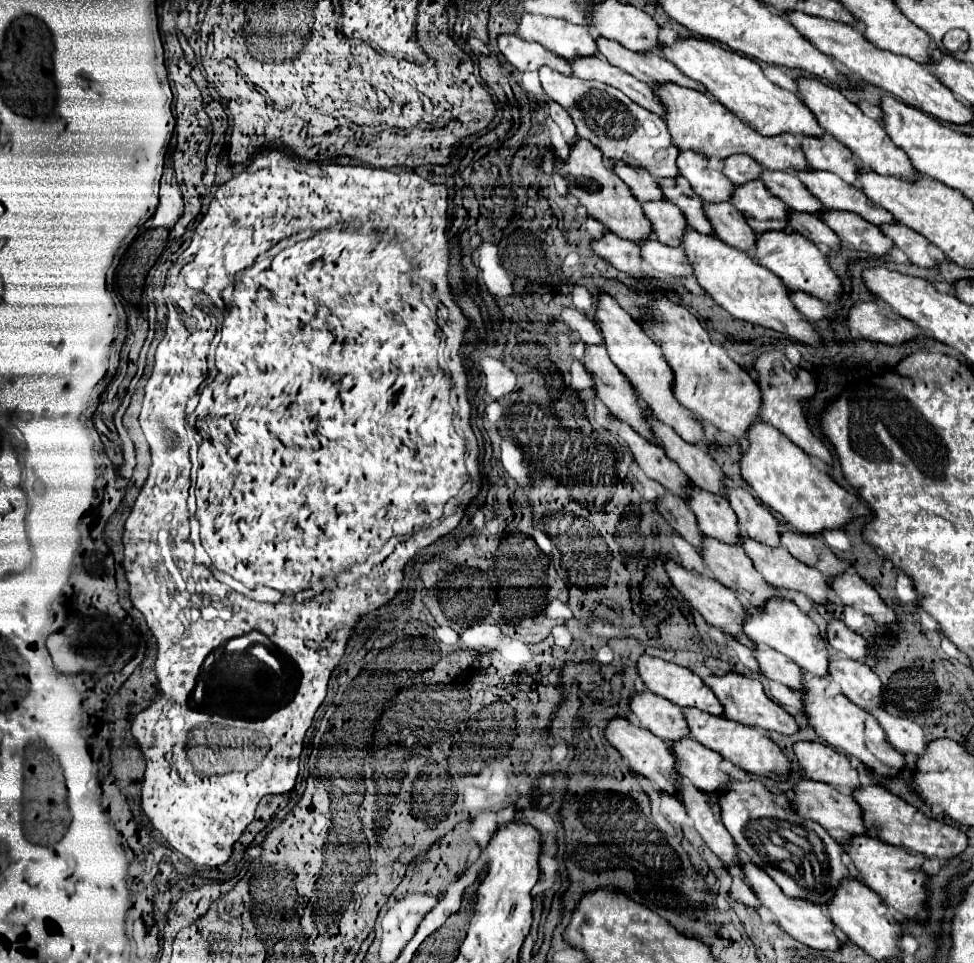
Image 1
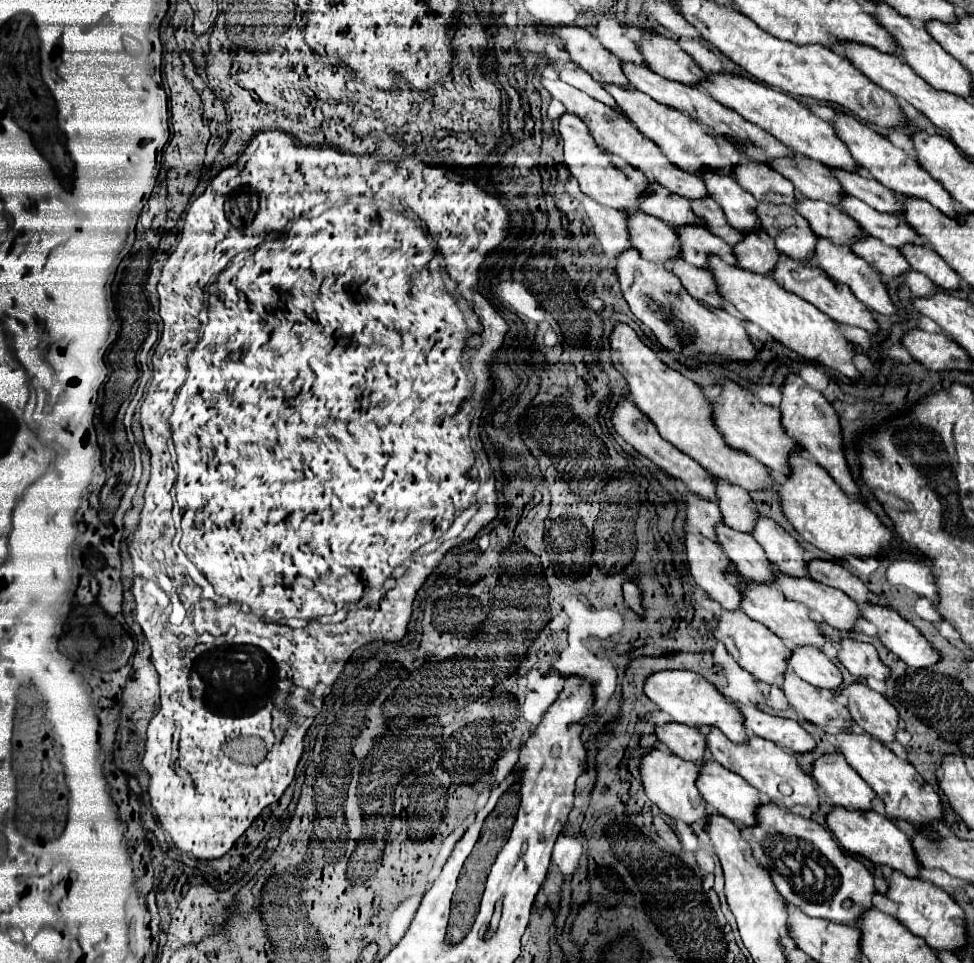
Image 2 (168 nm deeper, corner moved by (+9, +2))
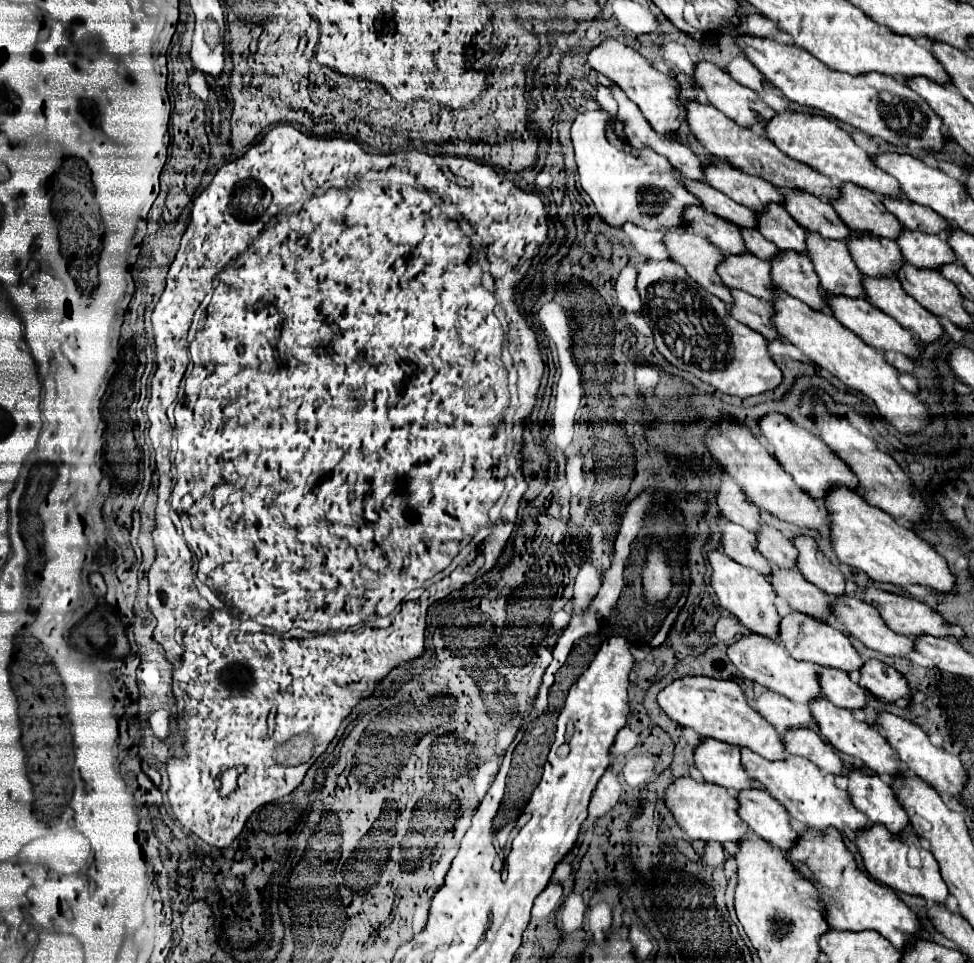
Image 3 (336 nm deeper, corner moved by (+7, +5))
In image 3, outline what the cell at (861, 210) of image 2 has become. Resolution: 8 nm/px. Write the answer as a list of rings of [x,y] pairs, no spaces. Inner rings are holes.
[[[903,228],[895,242],[901,248],[903,258],[919,268],[937,268],[947,262],[955,262],[951,246],[937,234],[925,234]]]

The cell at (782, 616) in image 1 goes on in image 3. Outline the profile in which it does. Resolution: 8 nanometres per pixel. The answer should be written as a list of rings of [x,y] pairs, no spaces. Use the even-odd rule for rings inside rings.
[[[821,666],[819,686],[823,690],[823,696],[839,708],[855,710],[865,706],[867,692],[859,684],[855,684],[843,670]]]

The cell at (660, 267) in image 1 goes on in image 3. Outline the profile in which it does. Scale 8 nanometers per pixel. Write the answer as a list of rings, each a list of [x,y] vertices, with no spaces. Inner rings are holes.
[[[729,288],[729,292],[731,292],[733,302],[727,304],[727,308],[735,320],[761,332],[767,340],[779,338],[779,334],[775,332],[775,328],[771,324],[771,316],[769,316],[771,306],[767,302],[763,302],[763,300],[743,292],[743,290],[737,290],[737,288]]]

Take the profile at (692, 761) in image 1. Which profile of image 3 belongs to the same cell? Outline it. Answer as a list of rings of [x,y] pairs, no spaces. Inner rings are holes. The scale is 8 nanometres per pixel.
[[[749,788],[737,792],[737,812],[747,826],[761,836],[763,840],[779,846],[781,850],[789,850],[793,842],[799,838],[801,828],[793,824],[787,810],[769,796],[769,792],[759,788]]]

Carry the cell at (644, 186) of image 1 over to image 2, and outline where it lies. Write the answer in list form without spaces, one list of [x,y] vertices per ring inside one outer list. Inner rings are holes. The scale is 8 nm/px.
[[[653,183],[651,187],[655,189],[655,193],[641,197],[641,207],[647,215],[663,219],[673,227],[681,227],[681,223],[699,223],[705,227],[705,223],[701,223],[697,215],[693,215],[693,209],[689,207],[689,199],[669,193],[659,183]]]

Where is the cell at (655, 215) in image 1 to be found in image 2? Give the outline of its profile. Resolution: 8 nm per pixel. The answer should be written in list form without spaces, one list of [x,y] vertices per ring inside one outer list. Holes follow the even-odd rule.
[[[679,227],[679,241],[681,241],[681,255],[683,259],[701,269],[709,269],[709,255],[717,255],[725,263],[733,265],[733,247],[727,245],[723,239],[717,239],[705,227]]]

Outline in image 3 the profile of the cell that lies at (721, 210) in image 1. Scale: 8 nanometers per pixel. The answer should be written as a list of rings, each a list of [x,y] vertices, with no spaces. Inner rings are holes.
[[[779,250],[771,260],[771,280],[777,288],[785,290],[787,294],[803,300],[811,308],[825,310],[823,294],[819,292],[819,280],[815,278],[815,270],[807,256],[795,250]]]

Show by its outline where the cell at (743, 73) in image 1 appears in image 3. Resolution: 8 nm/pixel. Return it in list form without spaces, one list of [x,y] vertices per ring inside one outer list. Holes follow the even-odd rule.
[[[785,110],[785,112],[775,112],[771,120],[765,122],[765,136],[781,148],[787,156],[793,160],[803,160],[805,164],[811,164],[817,172],[823,172],[825,176],[837,178],[841,182],[853,182],[859,184],[867,190],[881,192],[887,196],[899,196],[899,184],[897,180],[883,172],[879,166],[875,166],[865,150],[861,150],[853,138],[841,130],[831,118],[821,116],[821,114],[807,114],[807,112],[795,112],[795,110]]]

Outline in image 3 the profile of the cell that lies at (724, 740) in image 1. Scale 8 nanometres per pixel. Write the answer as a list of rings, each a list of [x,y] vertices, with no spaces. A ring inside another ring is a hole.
[[[739,746],[741,750],[741,764],[743,770],[753,778],[759,780],[759,784],[765,786],[765,790],[787,808],[789,816],[813,830],[825,830],[827,826],[833,826],[837,830],[847,832],[849,840],[855,840],[855,832],[859,828],[867,828],[871,826],[871,822],[867,820],[867,816],[861,816],[861,812],[849,802],[849,796],[845,790],[839,790],[833,784],[833,774],[825,774],[821,772],[811,760],[803,758],[803,756],[793,756],[787,754],[787,758],[783,760],[765,760],[761,756],[757,756],[755,752],[751,752],[745,746]]]

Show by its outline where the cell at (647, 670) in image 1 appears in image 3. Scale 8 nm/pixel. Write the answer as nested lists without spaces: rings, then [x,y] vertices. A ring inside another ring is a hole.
[[[685,676],[665,686],[659,692],[657,702],[671,720],[675,720],[681,726],[693,728],[703,736],[711,736],[737,746],[747,746],[767,760],[785,758],[781,734],[777,734],[775,728],[745,702],[739,684],[735,684],[733,680],[717,680],[709,676]]]

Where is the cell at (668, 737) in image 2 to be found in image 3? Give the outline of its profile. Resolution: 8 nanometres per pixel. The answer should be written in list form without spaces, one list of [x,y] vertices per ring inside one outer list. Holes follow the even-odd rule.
[[[701,738],[701,742],[693,748],[693,758],[695,768],[707,782],[715,782],[735,792],[743,788],[763,788],[743,772],[739,748],[733,744],[715,738]]]

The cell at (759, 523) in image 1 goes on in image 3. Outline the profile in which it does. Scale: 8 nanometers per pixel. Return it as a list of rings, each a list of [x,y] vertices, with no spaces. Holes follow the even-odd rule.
[[[799,536],[795,540],[795,546],[799,550],[797,568],[799,568],[799,572],[803,574],[805,580],[815,584],[825,594],[833,594],[833,596],[845,594],[845,576],[843,576],[843,572],[837,566],[833,566],[823,556],[823,552],[819,556],[819,548],[817,548],[813,538]]]

